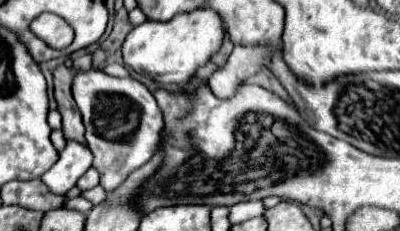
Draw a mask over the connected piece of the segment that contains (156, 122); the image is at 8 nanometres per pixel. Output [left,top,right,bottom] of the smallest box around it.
[72,69,164,191]

